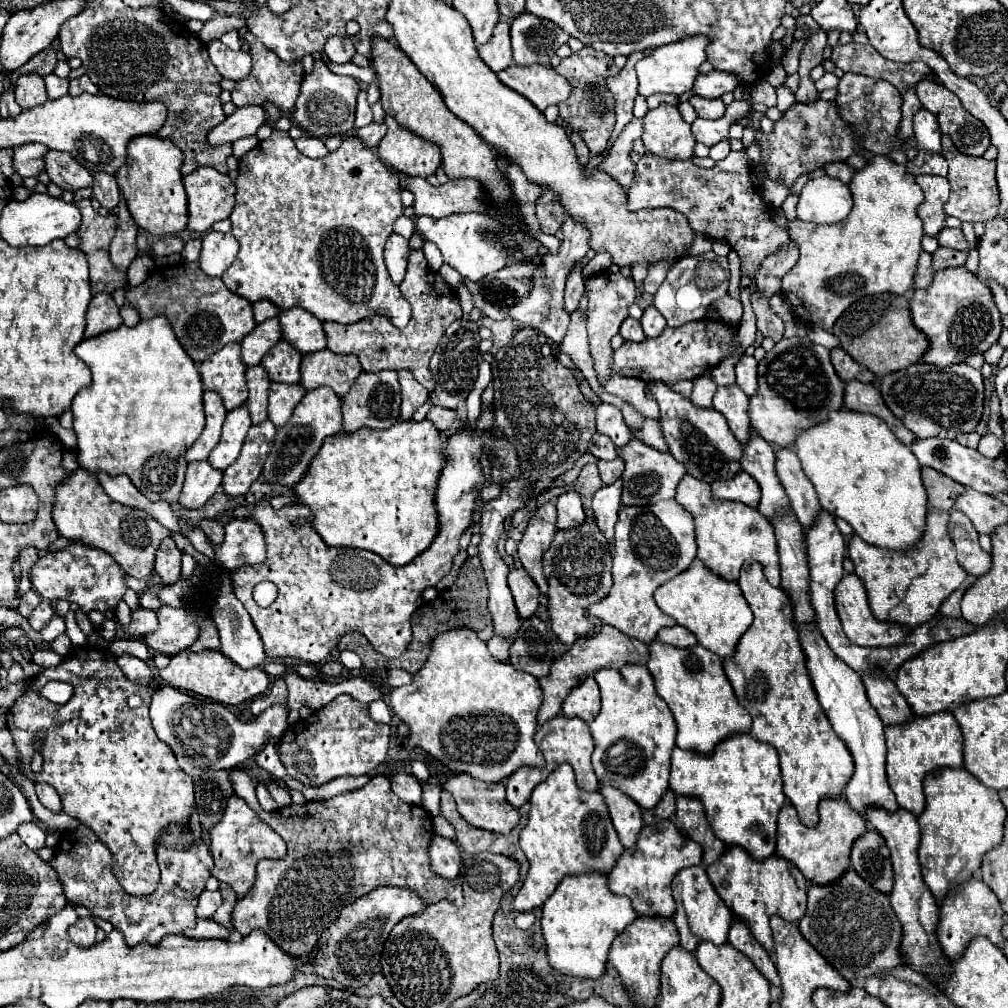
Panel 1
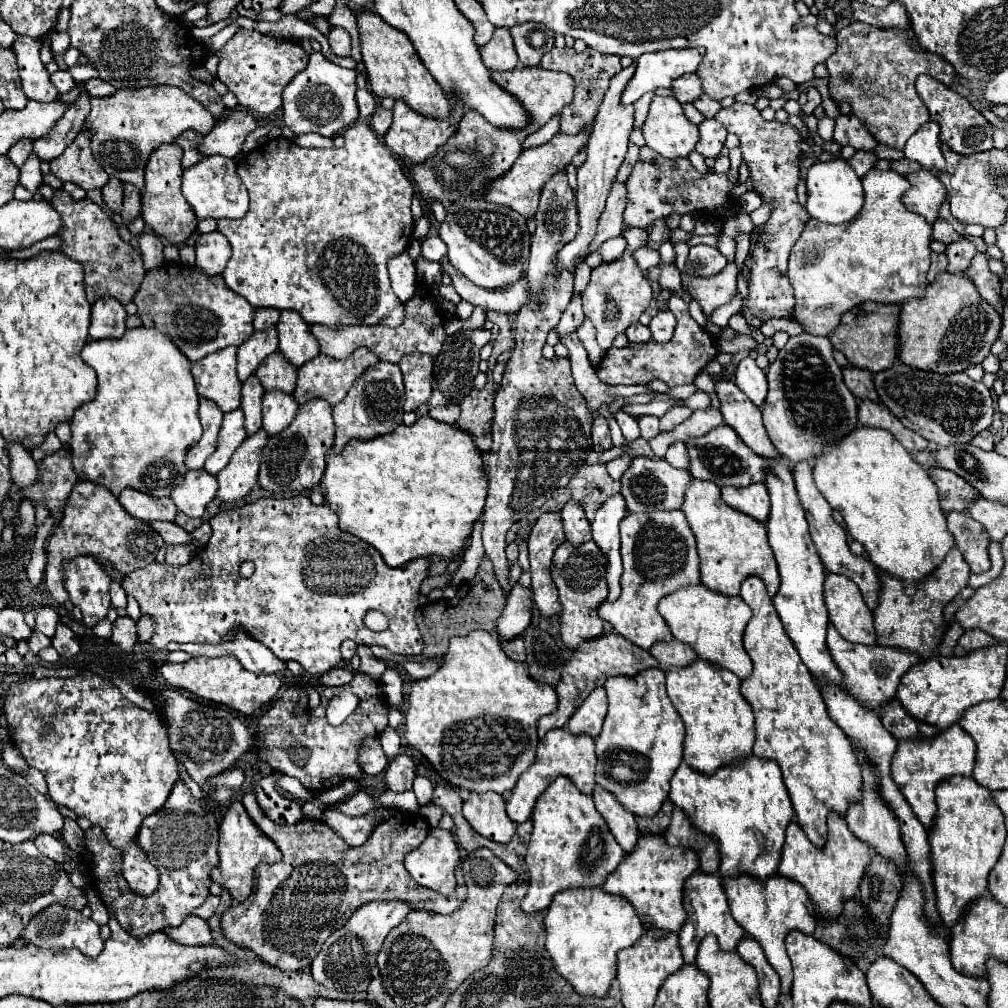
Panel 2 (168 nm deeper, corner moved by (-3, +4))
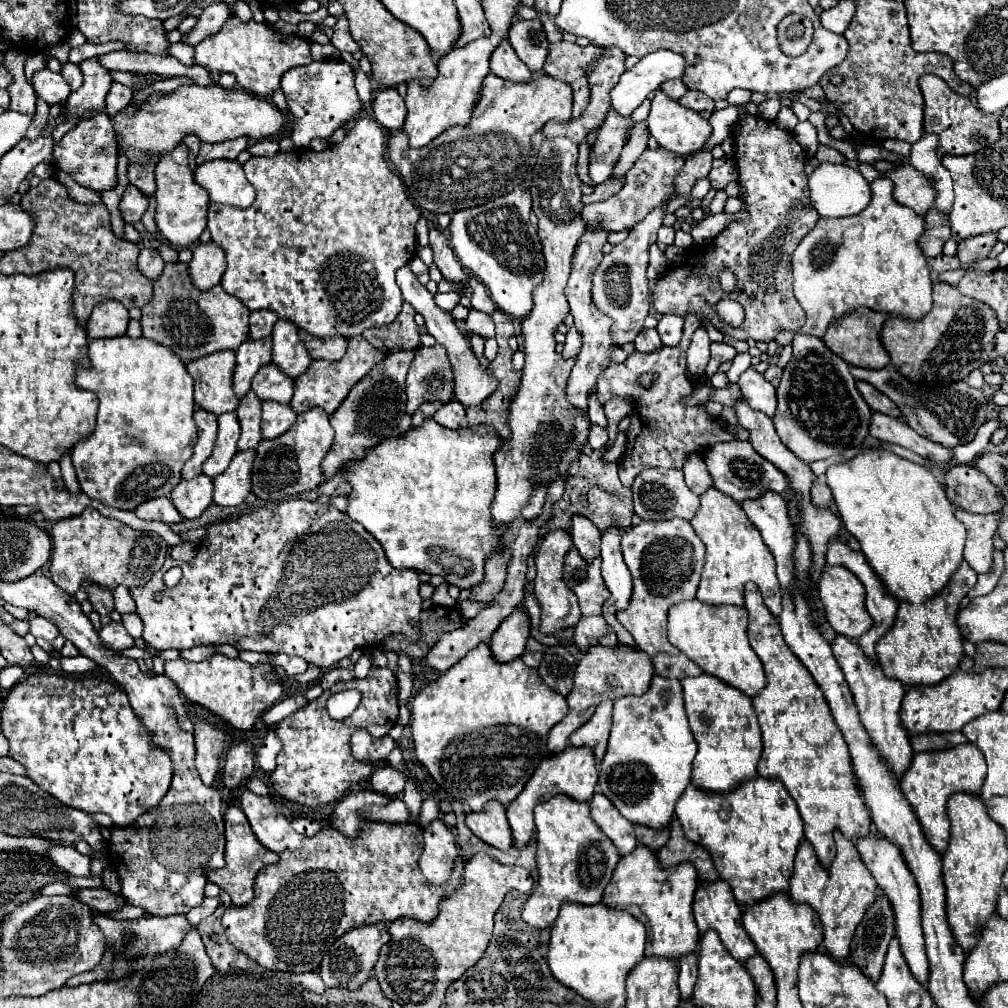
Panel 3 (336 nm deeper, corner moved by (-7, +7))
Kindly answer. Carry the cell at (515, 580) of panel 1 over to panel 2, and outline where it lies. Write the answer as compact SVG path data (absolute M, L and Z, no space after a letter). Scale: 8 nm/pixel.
M518 583L506 599L506 607L498 617L498 639L512 641L524 633L532 617L532 591L520 587Z

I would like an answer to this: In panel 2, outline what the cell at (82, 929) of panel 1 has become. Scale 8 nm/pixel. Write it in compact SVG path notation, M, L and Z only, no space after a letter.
M58 903L46 907L38 915L34 915L34 919L24 927L20 937L24 939L26 945L46 947L46 949L52 949L52 951L64 951L64 949L72 949L74 947L86 957L98 957L102 947L104 947L104 941L100 939L100 927L92 919L84 917L76 909L62 907Z

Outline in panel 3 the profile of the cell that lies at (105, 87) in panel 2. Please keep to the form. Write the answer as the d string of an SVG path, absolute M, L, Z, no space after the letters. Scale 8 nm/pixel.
M112 82L110 92L106 96L106 114L114 116L116 112L120 112L122 108L128 106L128 102L132 100L132 88L120 84L120 82Z

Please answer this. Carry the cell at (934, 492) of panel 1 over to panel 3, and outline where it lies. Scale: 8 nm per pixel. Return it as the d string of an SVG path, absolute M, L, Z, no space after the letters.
M952 466L946 470L942 480L946 484L948 500L966 512L990 514L1004 506L998 488L972 466Z

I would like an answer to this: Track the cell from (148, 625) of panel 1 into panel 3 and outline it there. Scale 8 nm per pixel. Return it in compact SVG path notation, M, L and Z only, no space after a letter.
M110 622L100 630L100 638L108 648L114 648L116 652L132 648L134 646L134 638L126 632L126 628L120 622Z

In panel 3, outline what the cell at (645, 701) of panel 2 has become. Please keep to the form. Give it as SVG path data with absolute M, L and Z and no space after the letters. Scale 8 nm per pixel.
M654 676L644 696L620 696L614 700L614 722L608 750L600 762L598 790L634 824L666 828L676 800L690 784L696 742L684 712L678 680Z

